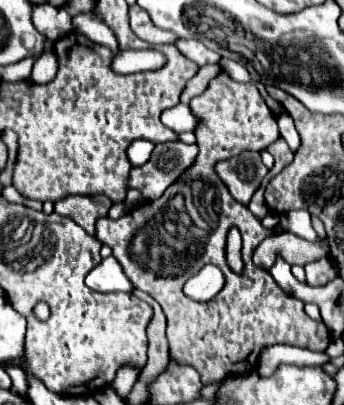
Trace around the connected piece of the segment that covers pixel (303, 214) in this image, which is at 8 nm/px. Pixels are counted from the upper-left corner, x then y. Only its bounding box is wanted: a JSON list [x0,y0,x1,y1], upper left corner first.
[281,211,319,243]

